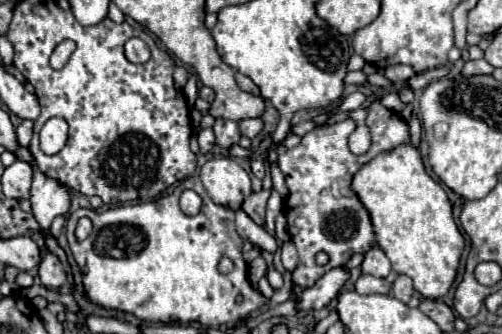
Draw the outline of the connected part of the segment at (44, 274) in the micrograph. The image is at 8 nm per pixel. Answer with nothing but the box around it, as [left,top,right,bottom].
[39,253,67,287]

